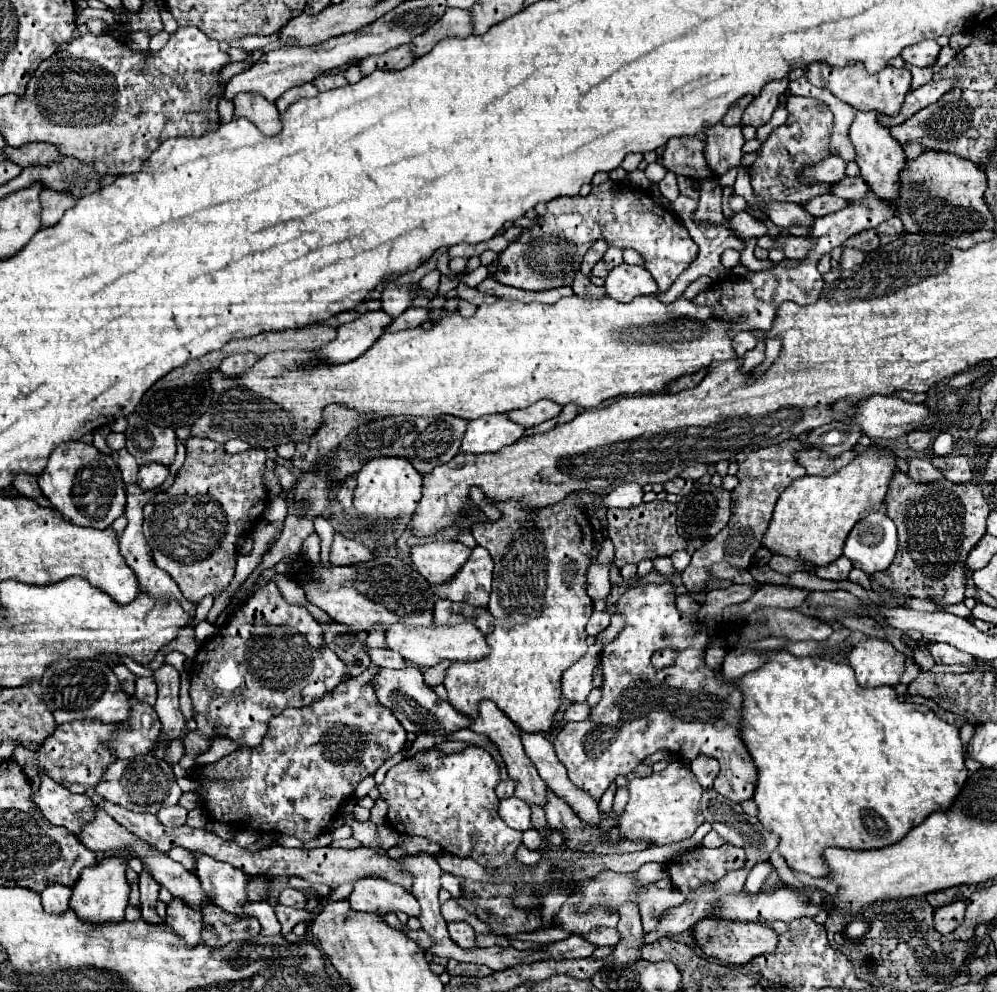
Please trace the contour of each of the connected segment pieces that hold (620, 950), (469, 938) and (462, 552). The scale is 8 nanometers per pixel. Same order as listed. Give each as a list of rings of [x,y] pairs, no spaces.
[[[629,902],[619,910],[619,916],[621,916],[621,920],[617,924],[617,930],[621,934],[621,940],[615,946],[615,950],[611,952],[611,960],[615,964],[623,966],[623,964],[629,964],[629,962],[643,960],[641,948],[645,946],[645,942],[643,942],[641,922],[633,920],[633,918],[639,918],[639,908],[633,902]]]
[[[451,922],[451,924],[449,924],[449,936],[451,936],[451,940],[455,940],[455,944],[459,944],[461,948],[477,948],[475,934],[477,934],[477,932],[475,932],[467,922]]]
[[[433,540],[409,550],[411,562],[429,584],[447,582],[469,558],[471,548],[453,540]]]

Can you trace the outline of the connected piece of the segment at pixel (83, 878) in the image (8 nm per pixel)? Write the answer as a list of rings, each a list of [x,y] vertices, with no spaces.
[[[105,858],[93,868],[85,868],[79,876],[77,884],[73,886],[71,896],[71,910],[89,924],[107,924],[107,922],[121,922],[125,920],[125,908],[129,898],[129,884],[125,880],[125,868],[127,864],[121,858]]]

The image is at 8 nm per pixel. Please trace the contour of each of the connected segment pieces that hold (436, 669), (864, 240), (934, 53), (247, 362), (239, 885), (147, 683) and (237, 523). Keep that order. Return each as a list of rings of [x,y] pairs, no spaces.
[[[439,662],[439,666],[431,666],[431,668],[423,670],[425,682],[427,682],[429,686],[437,686],[437,684],[441,684],[443,678],[445,678],[445,668],[447,668],[449,664],[451,664],[451,662]]]
[[[865,230],[865,232],[859,232],[851,238],[847,238],[845,246],[847,248],[857,248],[857,250],[863,250],[863,252],[871,252],[879,246],[879,238],[877,238],[875,230]]]
[[[923,40],[919,44],[913,44],[913,46],[907,46],[903,52],[901,52],[901,58],[907,62],[907,64],[913,64],[913,66],[933,66],[937,56],[939,56],[939,50],[941,46],[935,42],[935,40]]]
[[[247,352],[247,354],[233,354],[233,356],[227,356],[221,362],[219,372],[223,376],[239,376],[239,374],[247,372],[257,360],[259,360],[259,356],[257,354],[251,354],[251,352]]]
[[[197,854],[197,864],[193,868],[193,874],[201,880],[203,894],[209,900],[213,900],[229,914],[235,914],[239,918],[249,918],[243,910],[243,906],[249,902],[247,884],[253,880],[249,874],[243,874],[243,870],[227,862],[207,858],[203,854]]]
[[[147,676],[147,678],[137,678],[137,684],[135,684],[135,696],[137,696],[137,700],[141,700],[141,702],[147,702],[147,704],[155,704],[155,700],[157,700],[157,686],[155,684],[155,680],[151,678],[151,676]]]
[[[193,436],[185,442],[187,458],[173,486],[157,492],[145,506],[143,534],[155,564],[179,586],[181,594],[199,604],[205,596],[217,598],[235,576],[239,540],[267,508],[265,450],[229,454],[223,444]]]

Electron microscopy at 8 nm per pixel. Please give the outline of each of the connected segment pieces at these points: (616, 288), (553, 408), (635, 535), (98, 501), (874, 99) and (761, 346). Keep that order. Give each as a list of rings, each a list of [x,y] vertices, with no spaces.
[[[625,262],[623,266],[615,266],[615,270],[607,274],[605,290],[611,298],[619,302],[629,302],[635,296],[659,292],[653,276],[647,272],[645,266],[631,266]]]
[[[539,400],[527,408],[519,408],[513,412],[505,412],[505,416],[517,424],[521,424],[523,428],[531,428],[537,426],[549,418],[555,418],[561,412],[561,406],[557,406],[551,400]]]
[[[653,500],[643,502],[635,508],[621,510],[609,508],[607,510],[607,536],[615,546],[615,564],[623,568],[625,564],[639,564],[641,560],[653,560],[659,556],[671,556],[677,550],[683,550],[687,544],[677,534],[675,528],[675,510],[677,506],[667,500]]]
[[[69,440],[59,444],[47,462],[47,468],[37,478],[41,492],[65,518],[79,526],[91,526],[97,530],[109,528],[115,518],[123,514],[125,490],[119,466],[113,456],[99,452],[93,444],[81,440]]]
[[[815,62],[807,68],[805,76],[809,78],[811,84],[831,90],[839,100],[851,104],[855,110],[877,110],[877,112],[889,114],[889,116],[899,114],[899,108],[911,90],[911,72],[907,68],[893,68],[893,66],[887,66],[885,70],[881,70],[877,74],[867,74],[867,70],[863,68],[861,62],[847,64],[843,68]]]
[[[751,330],[751,334],[757,338],[757,346],[749,352],[745,352],[743,356],[743,364],[741,364],[741,372],[751,372],[753,368],[757,368],[763,360],[765,360],[765,342],[763,342],[763,332],[761,330]]]

